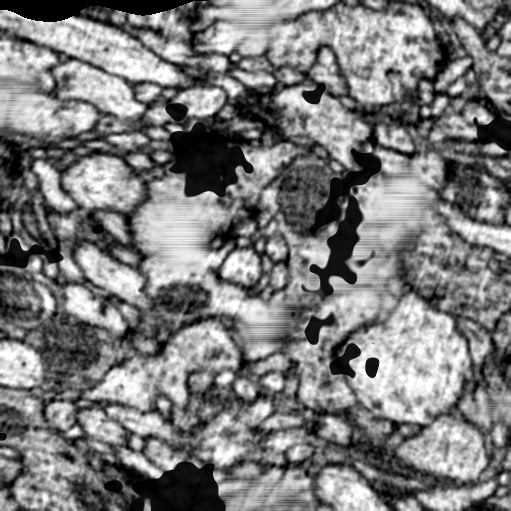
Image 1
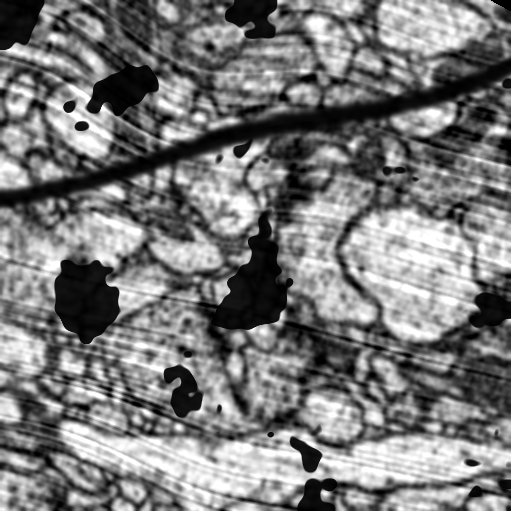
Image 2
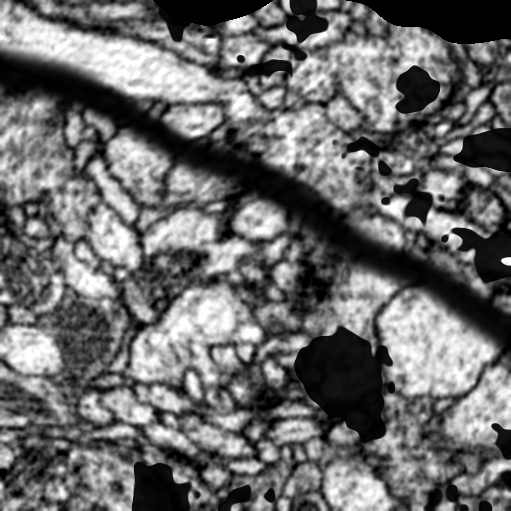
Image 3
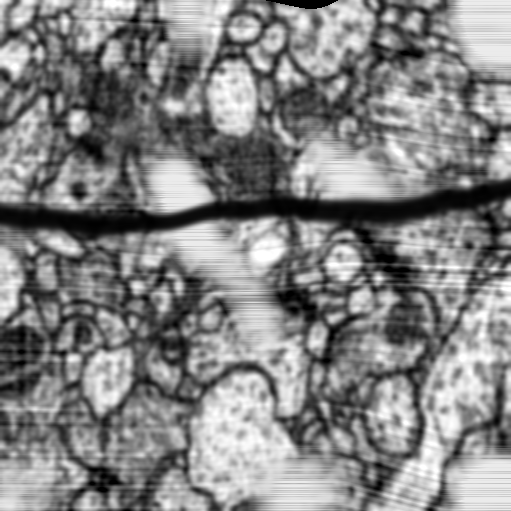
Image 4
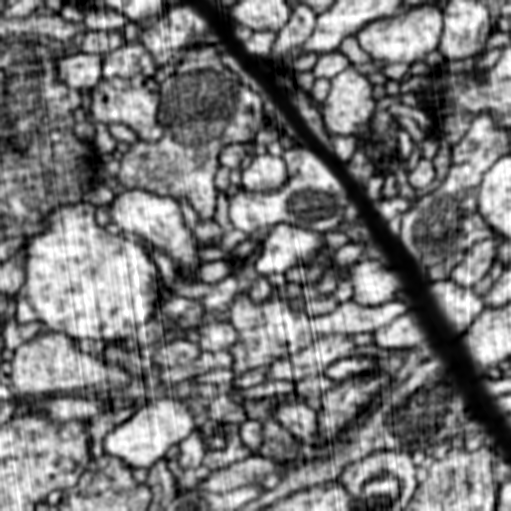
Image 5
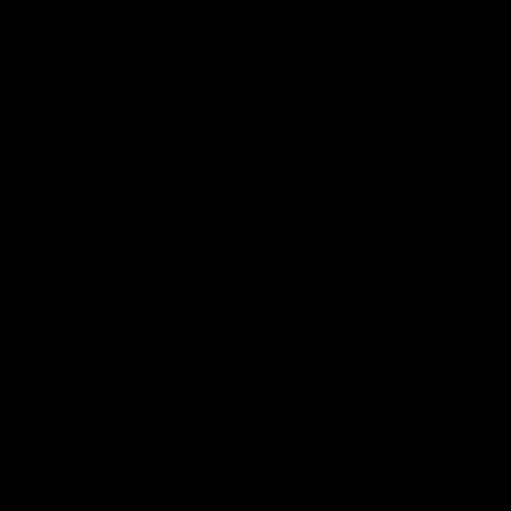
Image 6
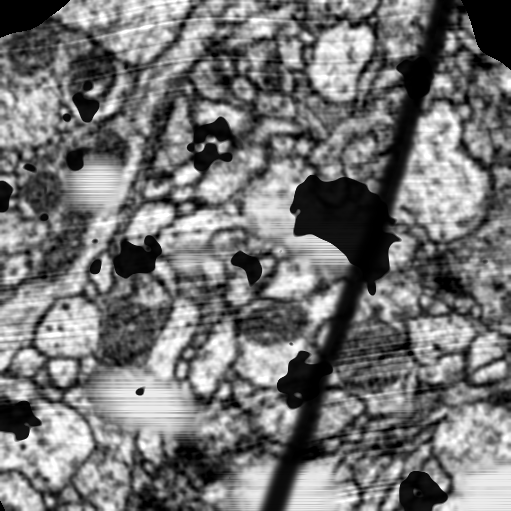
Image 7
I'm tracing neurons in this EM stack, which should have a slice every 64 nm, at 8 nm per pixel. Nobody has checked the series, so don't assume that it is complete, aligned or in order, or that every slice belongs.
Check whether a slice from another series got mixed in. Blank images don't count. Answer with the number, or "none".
none

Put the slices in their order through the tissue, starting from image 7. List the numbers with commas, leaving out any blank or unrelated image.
7, 5, 1, 3, 4, 2

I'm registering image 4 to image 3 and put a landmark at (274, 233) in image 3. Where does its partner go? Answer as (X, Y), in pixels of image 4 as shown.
(328, 276)

